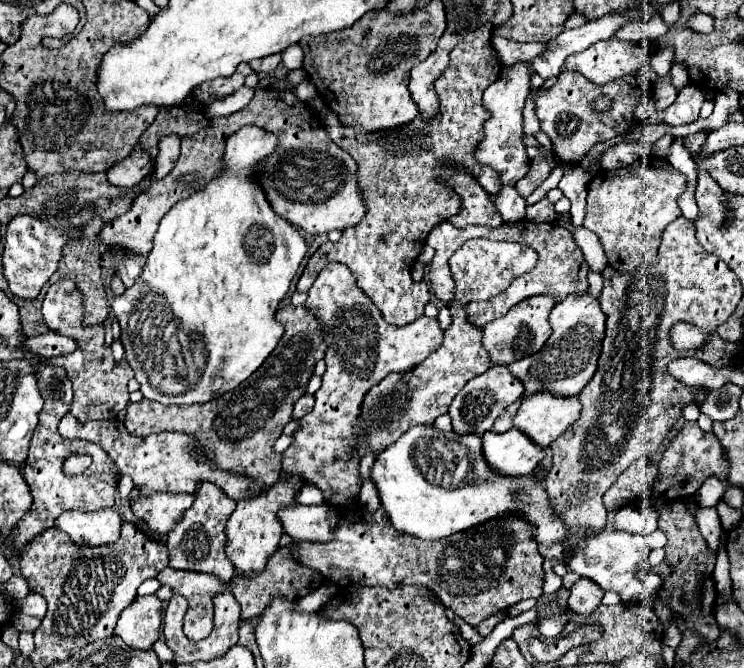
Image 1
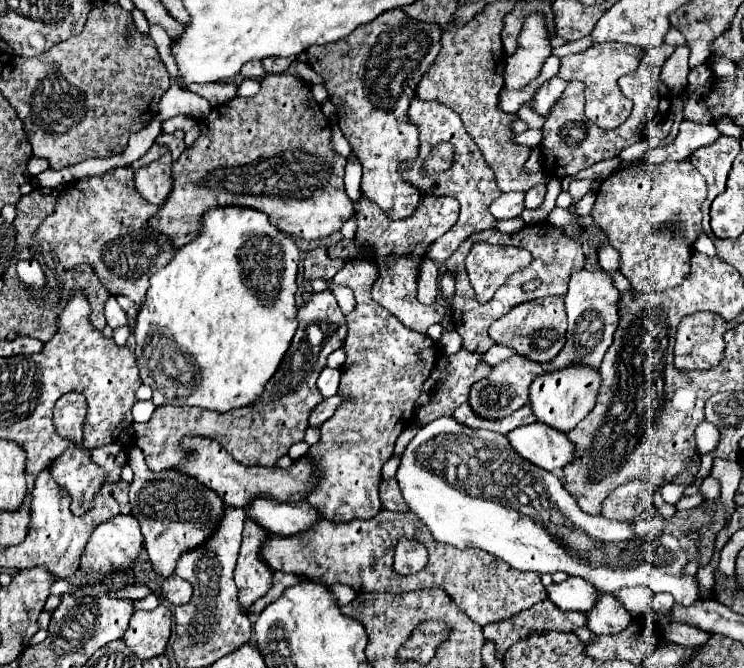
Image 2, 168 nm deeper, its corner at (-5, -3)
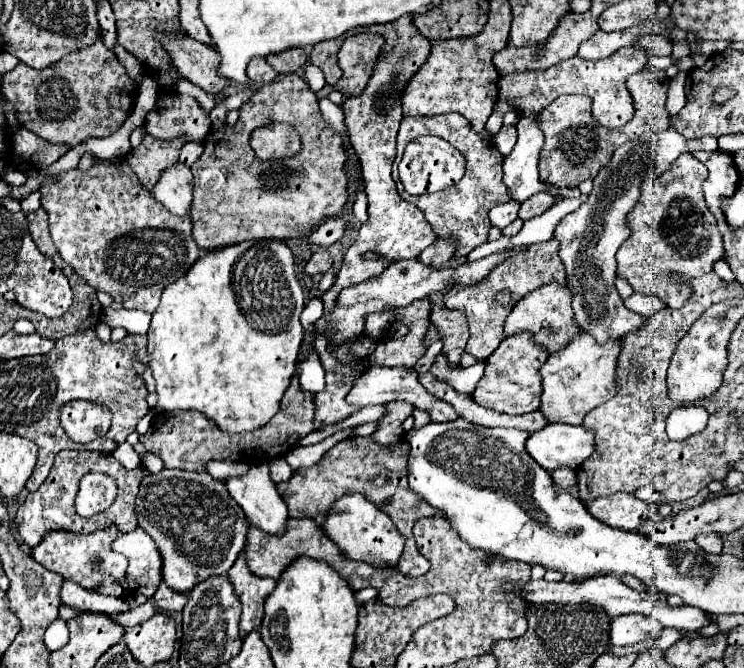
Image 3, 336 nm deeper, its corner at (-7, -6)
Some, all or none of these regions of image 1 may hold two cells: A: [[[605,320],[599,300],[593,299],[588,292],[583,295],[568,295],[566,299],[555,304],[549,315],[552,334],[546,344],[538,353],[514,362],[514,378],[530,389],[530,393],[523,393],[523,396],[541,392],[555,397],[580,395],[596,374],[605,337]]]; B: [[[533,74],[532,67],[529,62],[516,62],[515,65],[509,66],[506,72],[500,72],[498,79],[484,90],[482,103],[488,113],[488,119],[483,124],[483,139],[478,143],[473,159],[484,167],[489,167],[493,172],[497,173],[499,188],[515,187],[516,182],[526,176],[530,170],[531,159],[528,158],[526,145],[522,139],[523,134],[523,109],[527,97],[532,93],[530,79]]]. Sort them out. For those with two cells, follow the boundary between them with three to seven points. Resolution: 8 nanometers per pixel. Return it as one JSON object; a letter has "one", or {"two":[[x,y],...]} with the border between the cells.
{"A":"one","B":"one"}

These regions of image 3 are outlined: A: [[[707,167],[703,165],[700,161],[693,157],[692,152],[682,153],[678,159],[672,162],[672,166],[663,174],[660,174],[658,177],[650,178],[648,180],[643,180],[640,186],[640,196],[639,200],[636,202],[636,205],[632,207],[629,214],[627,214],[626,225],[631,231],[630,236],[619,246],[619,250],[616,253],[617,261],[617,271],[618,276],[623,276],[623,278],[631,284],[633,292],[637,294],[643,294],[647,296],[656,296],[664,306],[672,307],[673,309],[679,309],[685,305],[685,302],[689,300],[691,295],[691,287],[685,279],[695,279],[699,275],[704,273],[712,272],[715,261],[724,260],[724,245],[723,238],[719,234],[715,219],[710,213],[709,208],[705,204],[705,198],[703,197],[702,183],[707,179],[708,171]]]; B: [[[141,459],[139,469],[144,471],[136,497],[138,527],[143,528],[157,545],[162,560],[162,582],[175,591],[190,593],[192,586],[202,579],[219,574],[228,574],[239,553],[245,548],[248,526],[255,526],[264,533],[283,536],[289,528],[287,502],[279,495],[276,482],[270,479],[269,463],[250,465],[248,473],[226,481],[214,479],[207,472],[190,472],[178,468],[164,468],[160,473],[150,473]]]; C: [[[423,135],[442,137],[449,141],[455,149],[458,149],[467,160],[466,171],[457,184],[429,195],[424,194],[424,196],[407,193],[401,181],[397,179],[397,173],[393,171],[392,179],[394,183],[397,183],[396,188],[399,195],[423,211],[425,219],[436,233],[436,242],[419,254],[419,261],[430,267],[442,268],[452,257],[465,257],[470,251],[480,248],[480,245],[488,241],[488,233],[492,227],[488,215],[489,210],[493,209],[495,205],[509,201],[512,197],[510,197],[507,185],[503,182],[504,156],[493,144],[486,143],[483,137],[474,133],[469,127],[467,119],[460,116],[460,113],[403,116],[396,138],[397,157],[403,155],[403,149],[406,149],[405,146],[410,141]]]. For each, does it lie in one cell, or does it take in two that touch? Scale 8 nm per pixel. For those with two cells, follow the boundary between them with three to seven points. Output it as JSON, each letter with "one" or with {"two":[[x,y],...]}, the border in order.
{"A":"one","B":{"two":[[224,482],[223,484],[229,495],[242,510],[248,525]]},"C":{"two":[[436,241],[439,239],[451,240],[455,244],[451,252],[452,256]]}}

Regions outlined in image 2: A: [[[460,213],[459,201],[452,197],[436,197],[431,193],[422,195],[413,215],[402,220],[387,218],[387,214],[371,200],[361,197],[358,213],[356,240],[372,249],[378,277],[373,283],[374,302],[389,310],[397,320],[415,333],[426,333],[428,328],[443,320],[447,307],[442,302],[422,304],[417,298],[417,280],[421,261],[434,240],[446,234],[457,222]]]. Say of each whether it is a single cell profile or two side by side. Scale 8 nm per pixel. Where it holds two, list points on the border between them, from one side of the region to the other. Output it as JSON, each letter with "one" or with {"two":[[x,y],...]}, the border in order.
{"A":"one"}

